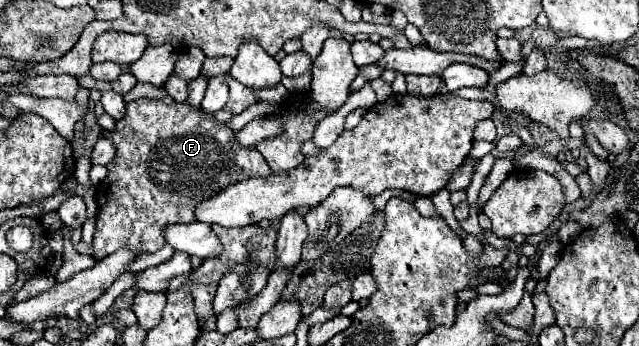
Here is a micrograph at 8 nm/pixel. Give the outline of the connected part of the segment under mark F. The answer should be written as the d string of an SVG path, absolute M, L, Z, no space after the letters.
M169 95L163 97L163 99L157 99L157 101L153 101L153 99L137 99L137 101L129 103L129 105L127 105L127 117L115 121L115 131L103 131L103 137L107 137L107 139L113 141L115 157L113 157L113 161L107 165L107 171L109 171L109 173L107 173L107 179L105 179L105 181L97 187L97 191L95 191L95 201L97 201L97 205L99 205L99 213L97 213L97 229L95 229L95 237L93 237L93 251L95 251L95 257L97 257L97 259L103 259L105 255L115 253L115 251L121 249L121 247L129 247L129 249L139 249L139 251L155 253L155 251L159 251L159 249L165 245L165 241L163 241L163 229L165 229L167 225L173 225L173 223L191 223L191 221L195 221L193 211L195 211L195 205L197 205L197 203L201 203L203 199L209 199L209 197L215 195L217 191L225 189L227 185L233 185L233 183L245 181L245 179L251 179L251 177L269 177L269 175L273 173L271 167L267 165L267 161L263 159L263 155L259 155L259 151L255 151L253 147L249 147L249 149L241 147L241 145L237 143L237 139L235 139L235 133L233 133L231 129L227 129L225 125L219 125L219 123L213 119L211 113L203 113L201 109L195 109L195 107L191 107L191 105L187 105L187 103L175 103Z

